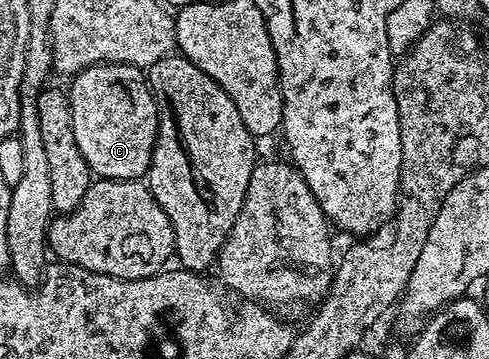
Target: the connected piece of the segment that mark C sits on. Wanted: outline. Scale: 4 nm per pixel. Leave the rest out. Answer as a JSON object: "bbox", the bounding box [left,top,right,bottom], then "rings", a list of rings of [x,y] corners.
{"bbox":[68,65,158,181],"rings":[[[90,65],[81,73],[73,74],[71,85],[68,85],[68,96],[70,98],[70,110],[72,111],[72,131],[76,135],[76,147],[80,147],[80,155],[88,163],[91,174],[95,178],[116,179],[117,181],[136,181],[145,178],[150,169],[150,160],[154,154],[154,144],[156,143],[158,133],[158,102],[154,99],[154,91],[150,87],[147,74],[134,65]]]}

